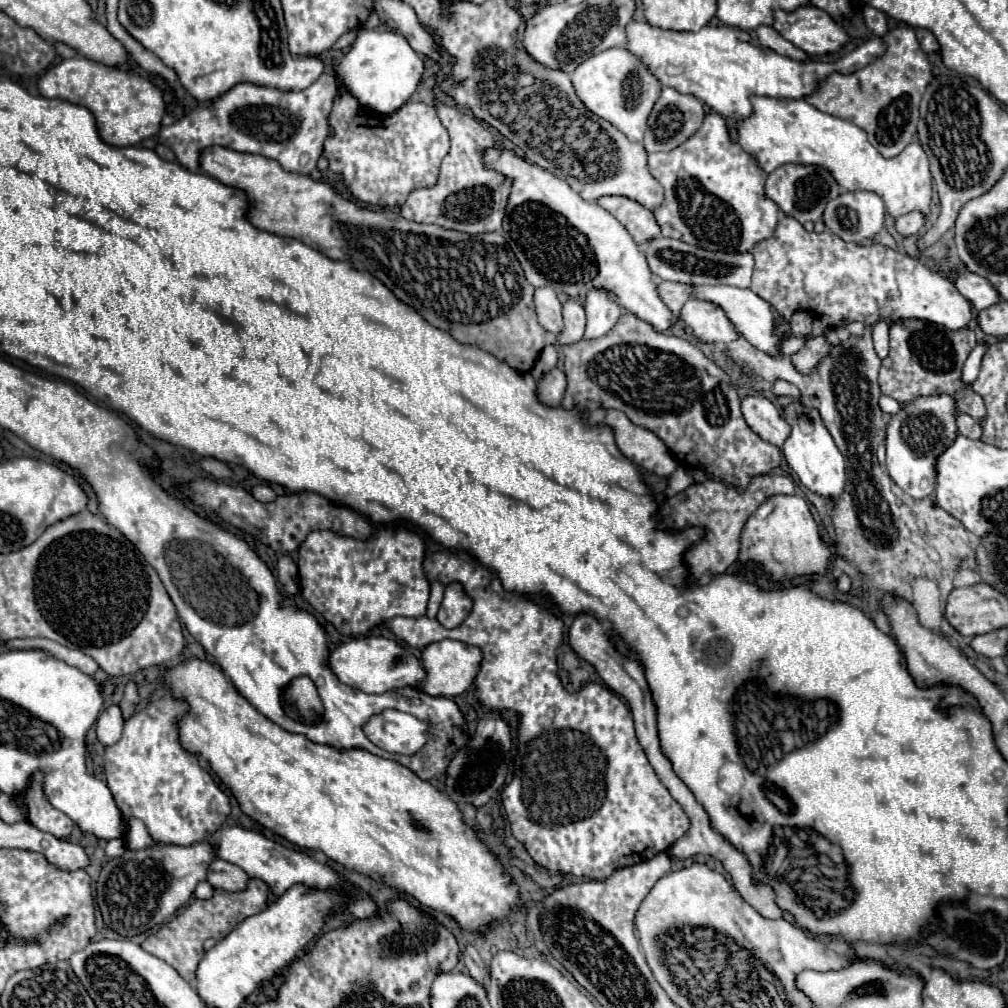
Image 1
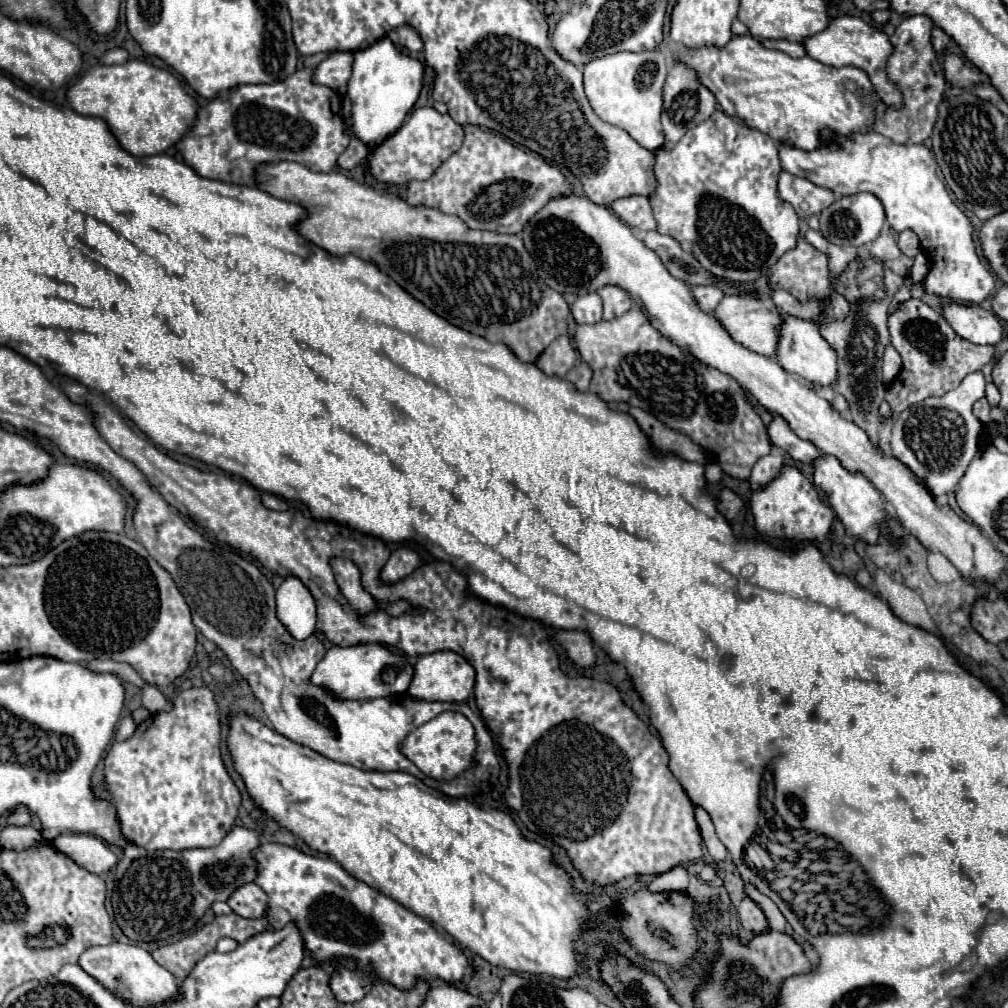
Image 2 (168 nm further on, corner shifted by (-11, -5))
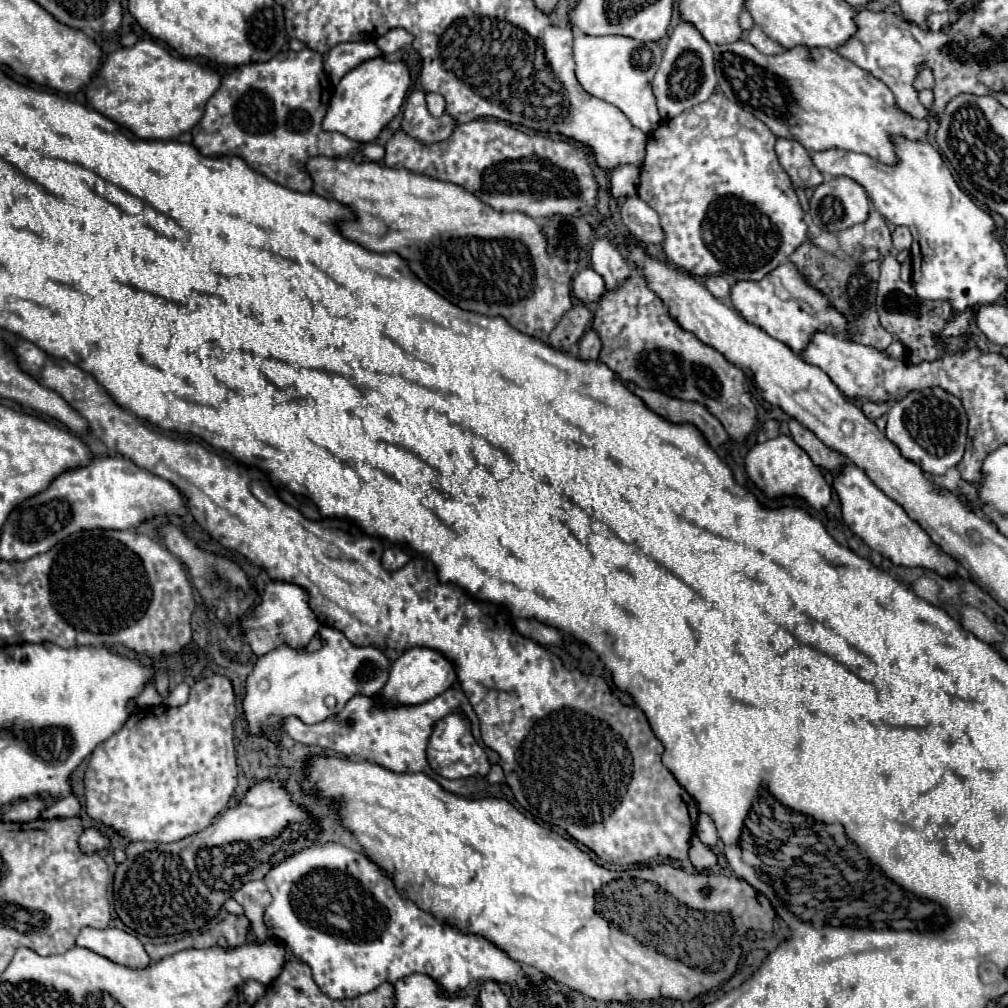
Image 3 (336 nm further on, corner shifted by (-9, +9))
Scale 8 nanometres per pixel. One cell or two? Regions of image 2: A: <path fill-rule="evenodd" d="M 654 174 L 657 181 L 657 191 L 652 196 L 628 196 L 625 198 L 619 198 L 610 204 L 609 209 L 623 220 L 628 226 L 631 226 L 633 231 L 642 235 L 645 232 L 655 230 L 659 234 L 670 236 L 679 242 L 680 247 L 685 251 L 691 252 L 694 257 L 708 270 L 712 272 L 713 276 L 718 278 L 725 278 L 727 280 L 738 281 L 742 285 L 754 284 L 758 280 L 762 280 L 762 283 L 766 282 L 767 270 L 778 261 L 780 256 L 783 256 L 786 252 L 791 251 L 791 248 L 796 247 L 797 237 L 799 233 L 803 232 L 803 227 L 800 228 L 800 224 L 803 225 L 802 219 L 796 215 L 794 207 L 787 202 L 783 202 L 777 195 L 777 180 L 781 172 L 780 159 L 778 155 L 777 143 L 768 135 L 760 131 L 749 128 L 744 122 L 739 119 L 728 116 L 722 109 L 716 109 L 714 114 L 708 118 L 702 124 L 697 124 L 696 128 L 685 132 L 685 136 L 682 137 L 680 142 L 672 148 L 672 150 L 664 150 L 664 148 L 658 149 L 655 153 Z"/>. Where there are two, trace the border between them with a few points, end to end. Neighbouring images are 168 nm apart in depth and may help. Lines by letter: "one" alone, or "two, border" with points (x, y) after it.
A: two, border (649, 197), (652, 214), (657, 230)

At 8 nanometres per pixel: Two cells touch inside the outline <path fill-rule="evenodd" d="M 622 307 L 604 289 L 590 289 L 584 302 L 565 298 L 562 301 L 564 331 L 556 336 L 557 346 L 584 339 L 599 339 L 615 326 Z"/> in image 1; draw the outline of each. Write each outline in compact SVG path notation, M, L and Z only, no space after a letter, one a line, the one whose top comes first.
M590 289L583 302L586 312L584 339L599 339L615 326L622 307L604 289Z
M565 298L562 301L562 317L564 319L564 331L556 336L557 346L576 343L584 338L586 329L586 312L584 304L575 299Z

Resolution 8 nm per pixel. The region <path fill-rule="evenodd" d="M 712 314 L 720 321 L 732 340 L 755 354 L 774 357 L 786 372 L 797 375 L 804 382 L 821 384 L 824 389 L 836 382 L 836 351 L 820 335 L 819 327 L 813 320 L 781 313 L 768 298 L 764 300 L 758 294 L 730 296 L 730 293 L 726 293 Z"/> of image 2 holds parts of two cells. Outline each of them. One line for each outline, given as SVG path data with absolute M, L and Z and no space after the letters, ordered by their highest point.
M726 293L719 307L712 314L720 321L732 340L744 345L744 348L748 348L755 354L774 357L776 343L779 341L779 327L783 323L783 313L776 309L768 298L764 300L758 294L732 294L730 296L730 293Z
M783 313L783 323L779 327L779 341L776 343L774 359L786 372L797 375L808 384L821 384L826 389L829 384L836 382L836 351L820 335L819 327L813 320L804 320Z

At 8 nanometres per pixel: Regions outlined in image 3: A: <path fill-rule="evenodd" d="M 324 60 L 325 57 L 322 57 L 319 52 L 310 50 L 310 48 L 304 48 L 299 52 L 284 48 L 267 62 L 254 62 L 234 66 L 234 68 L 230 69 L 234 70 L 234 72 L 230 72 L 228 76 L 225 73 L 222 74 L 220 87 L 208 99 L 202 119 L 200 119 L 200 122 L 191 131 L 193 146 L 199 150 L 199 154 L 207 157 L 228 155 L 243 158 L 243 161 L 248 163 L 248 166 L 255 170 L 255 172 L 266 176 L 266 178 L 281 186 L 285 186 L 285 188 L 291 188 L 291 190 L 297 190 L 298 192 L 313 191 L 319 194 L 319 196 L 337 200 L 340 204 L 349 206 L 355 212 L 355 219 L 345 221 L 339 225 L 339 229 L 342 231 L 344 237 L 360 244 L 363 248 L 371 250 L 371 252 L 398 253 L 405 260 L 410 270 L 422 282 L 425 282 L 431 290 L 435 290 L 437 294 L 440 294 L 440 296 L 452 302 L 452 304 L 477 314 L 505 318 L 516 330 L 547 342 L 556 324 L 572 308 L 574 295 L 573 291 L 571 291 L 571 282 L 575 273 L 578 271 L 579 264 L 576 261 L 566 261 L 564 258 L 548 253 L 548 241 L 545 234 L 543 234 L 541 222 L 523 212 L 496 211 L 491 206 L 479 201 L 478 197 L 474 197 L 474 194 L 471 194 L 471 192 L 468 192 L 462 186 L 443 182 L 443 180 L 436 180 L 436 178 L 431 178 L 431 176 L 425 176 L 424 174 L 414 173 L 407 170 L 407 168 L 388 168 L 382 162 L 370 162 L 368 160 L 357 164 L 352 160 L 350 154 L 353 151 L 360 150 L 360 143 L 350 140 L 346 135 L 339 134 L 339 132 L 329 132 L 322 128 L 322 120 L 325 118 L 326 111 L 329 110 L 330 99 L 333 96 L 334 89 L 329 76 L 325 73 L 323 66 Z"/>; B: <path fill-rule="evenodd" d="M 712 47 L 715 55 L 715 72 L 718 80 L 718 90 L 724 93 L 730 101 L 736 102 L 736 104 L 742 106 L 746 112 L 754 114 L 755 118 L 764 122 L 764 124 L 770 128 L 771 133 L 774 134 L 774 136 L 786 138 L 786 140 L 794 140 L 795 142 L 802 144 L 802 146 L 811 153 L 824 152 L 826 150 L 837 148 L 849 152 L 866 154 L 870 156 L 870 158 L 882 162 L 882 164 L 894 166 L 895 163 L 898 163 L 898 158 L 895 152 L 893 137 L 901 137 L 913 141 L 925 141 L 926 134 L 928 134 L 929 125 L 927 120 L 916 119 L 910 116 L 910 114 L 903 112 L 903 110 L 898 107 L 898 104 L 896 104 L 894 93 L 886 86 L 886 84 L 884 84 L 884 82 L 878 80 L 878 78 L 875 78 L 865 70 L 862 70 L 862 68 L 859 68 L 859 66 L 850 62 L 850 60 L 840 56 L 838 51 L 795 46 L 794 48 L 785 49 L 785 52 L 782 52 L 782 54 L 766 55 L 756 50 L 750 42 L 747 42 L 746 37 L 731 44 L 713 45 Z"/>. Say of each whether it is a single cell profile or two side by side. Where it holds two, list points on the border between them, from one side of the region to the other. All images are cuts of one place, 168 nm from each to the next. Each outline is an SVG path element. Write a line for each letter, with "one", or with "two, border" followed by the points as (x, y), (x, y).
A: two, border (349, 156), (314, 156), (306, 164), (313, 190)
B: one

